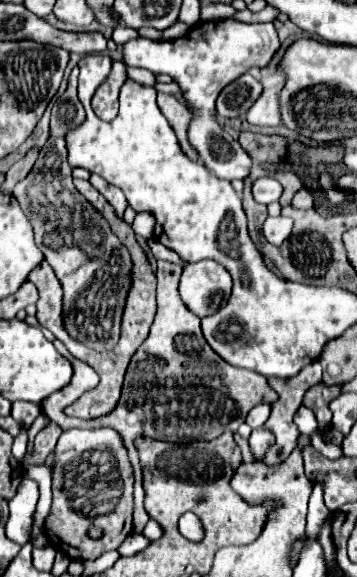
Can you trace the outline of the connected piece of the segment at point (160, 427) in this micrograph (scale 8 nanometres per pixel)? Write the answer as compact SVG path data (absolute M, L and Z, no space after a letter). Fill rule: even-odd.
M158 260L158 312L150 336L130 360L116 408L98 418L100 428L114 428L126 442L136 476L134 530L138 534L150 520L144 510L142 466L134 444L138 436L184 444L192 440L214 440L226 430L236 432L256 404L272 404L278 398L278 394L268 386L266 376L230 366L208 346L200 330L200 318L180 302L180 272L182 266Z

